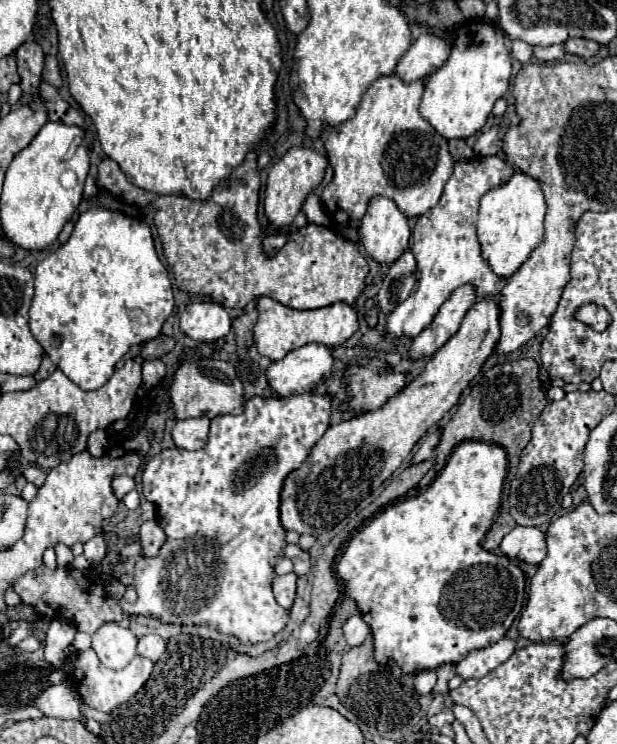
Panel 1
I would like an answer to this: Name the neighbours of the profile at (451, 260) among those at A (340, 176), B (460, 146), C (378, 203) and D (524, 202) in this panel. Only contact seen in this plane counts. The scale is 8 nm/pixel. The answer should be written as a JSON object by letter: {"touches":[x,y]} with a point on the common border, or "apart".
{"A":{"touches":[441,194]},"B":{"touches":[464,159]},"C":{"touches":[410,238]},"D":{"touches":[476,229]}}

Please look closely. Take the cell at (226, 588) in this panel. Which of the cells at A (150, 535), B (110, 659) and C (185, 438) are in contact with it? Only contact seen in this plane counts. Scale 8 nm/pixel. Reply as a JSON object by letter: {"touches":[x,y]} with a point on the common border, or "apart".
{"A":{"touches":[162,545]},"B":{"touches":[131,631]},"C":{"touches":[199,448]}}

